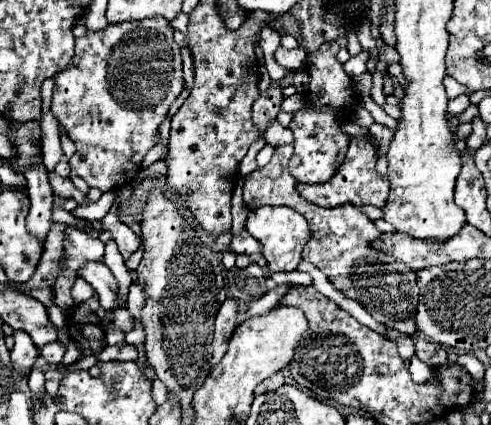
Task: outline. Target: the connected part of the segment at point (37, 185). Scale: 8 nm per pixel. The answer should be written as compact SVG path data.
M41 164L41 166L25 172L25 178L27 178L27 196L31 200L27 228L39 242L45 242L47 234L51 230L51 224L53 224L53 220L51 220L53 192L51 192L51 186L47 180L47 170Z

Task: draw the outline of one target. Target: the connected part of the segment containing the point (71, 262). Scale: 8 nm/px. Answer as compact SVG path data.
M75 226L65 228L63 244L67 252L67 266L73 270L79 270L87 260L103 260L105 244L99 238L91 238L87 232Z

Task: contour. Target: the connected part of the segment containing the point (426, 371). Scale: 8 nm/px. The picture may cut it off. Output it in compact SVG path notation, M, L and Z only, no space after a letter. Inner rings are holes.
M411 356L411 358L403 360L403 362L405 362L405 366L407 366L407 370L411 372L411 376L413 376L415 382L427 382L427 380L429 380L431 368L429 368L427 364L423 364L417 356Z

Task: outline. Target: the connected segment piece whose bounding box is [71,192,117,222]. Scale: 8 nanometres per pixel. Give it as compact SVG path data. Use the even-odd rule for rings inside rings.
M107 192L107 194L103 194L97 202L89 202L87 200L87 204L81 204L81 206L77 206L71 214L73 216L77 216L77 218L87 218L87 220L101 220L105 214L107 214L107 210L111 208L111 204L113 204L113 200L117 198L117 194L115 192Z

